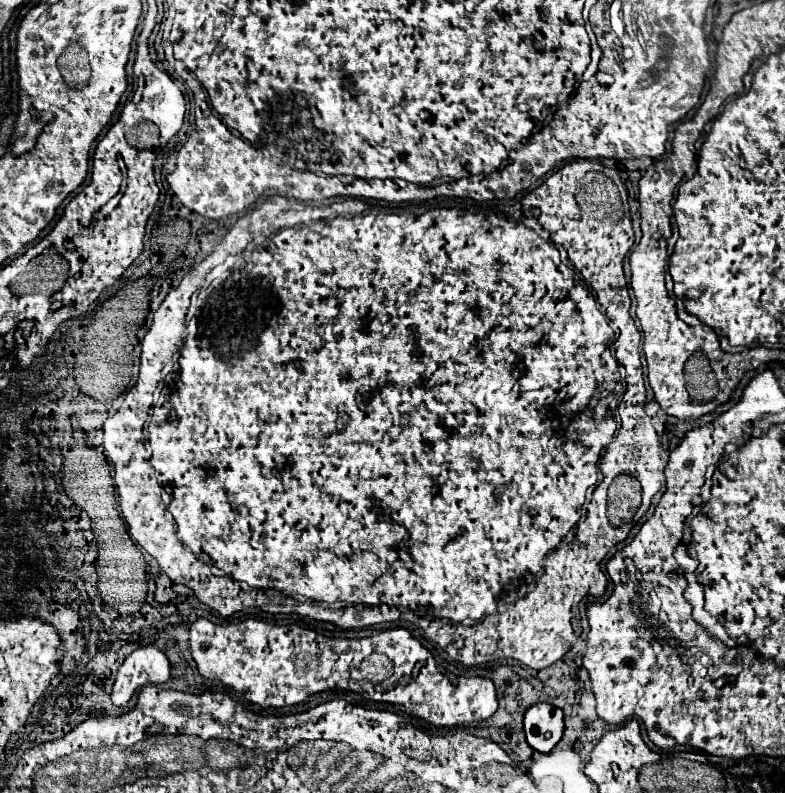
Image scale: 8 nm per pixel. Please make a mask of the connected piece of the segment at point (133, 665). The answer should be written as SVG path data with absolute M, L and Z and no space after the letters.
M151 645L139 647L119 667L111 691L111 701L117 707L123 707L139 687L149 683L165 683L169 675L171 665L163 651Z

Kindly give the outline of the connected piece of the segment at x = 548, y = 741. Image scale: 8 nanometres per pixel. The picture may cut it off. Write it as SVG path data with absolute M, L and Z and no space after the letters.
M535 703L525 713L523 729L535 751L549 753L563 735L563 711L549 703Z

